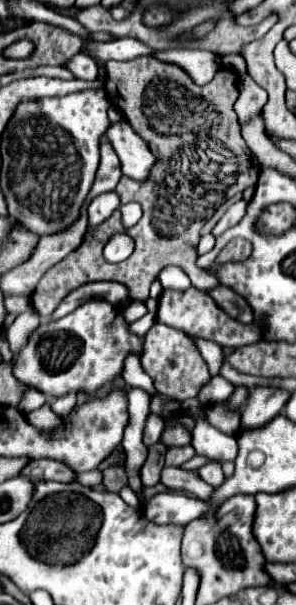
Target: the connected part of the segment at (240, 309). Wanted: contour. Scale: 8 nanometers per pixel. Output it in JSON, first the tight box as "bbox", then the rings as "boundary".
{"bbox":[210,286,254,324],"boundary":[[[220,286],[218,290],[212,290],[210,296],[218,302],[218,306],[222,306],[232,318],[250,324],[254,320],[254,310],[250,308],[250,304],[246,302],[246,298],[240,298],[234,290],[228,290],[226,286]]]}

